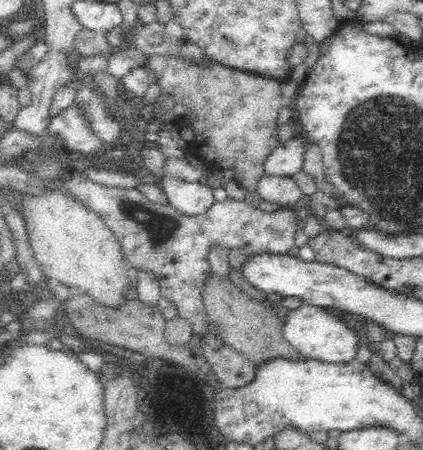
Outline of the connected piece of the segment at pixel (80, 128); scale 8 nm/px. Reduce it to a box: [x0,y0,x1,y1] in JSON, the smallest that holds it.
[45,104,108,156]

